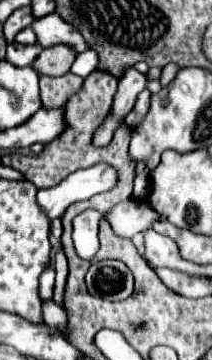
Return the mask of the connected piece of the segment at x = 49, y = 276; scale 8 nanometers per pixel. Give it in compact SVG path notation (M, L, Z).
M51 264L43 270L39 282L41 282L41 298L51 298L51 294L53 294L53 284L55 284L55 270L53 270Z

